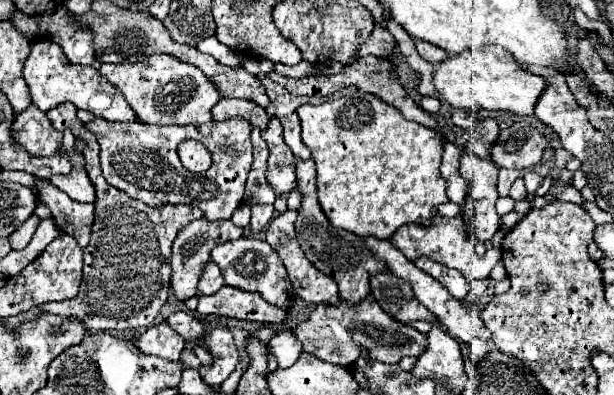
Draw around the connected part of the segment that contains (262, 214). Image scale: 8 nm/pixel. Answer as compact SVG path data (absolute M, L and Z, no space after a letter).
M255 204L251 206L251 230L261 232L269 220L273 218L273 206L269 204Z

